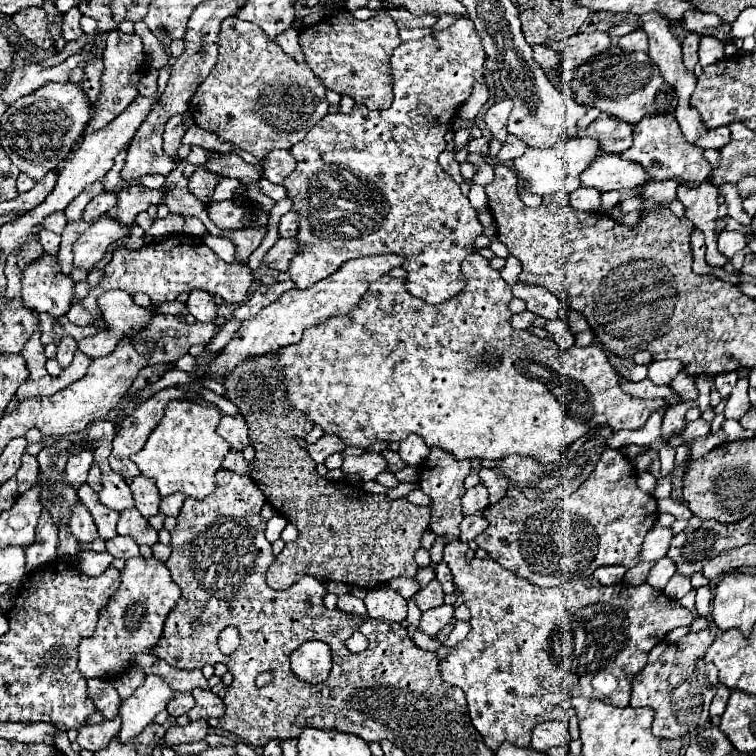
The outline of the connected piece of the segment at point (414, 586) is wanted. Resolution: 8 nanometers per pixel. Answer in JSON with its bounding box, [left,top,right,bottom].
[387,577,421,599]

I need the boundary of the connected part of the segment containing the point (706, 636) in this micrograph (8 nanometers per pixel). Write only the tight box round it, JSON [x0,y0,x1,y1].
[631,629,719,739]

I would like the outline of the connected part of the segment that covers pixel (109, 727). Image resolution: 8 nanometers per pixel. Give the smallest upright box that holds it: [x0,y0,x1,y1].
[77,715,121,753]

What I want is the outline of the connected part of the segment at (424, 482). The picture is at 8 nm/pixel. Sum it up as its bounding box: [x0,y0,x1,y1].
[421,447,471,541]

